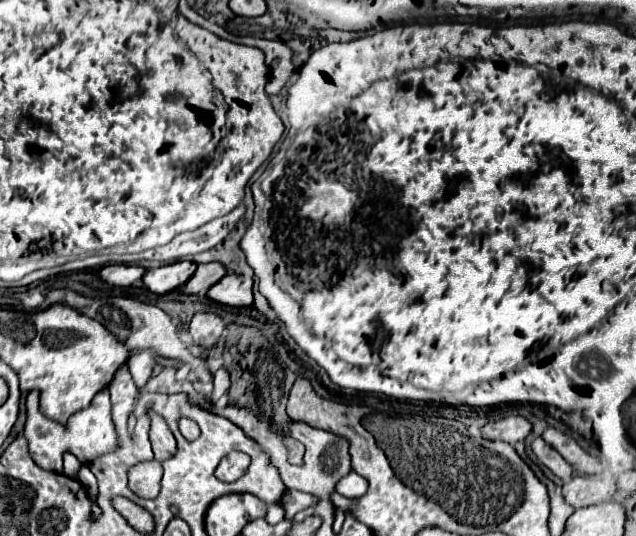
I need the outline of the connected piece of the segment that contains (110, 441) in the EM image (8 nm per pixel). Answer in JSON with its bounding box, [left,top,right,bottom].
[24,390,118,472]

